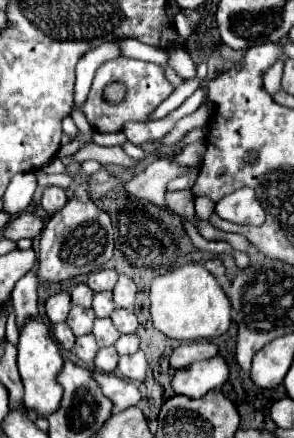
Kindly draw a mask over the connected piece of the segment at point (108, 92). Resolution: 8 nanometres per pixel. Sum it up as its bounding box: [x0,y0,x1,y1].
[103,83,125,103]

